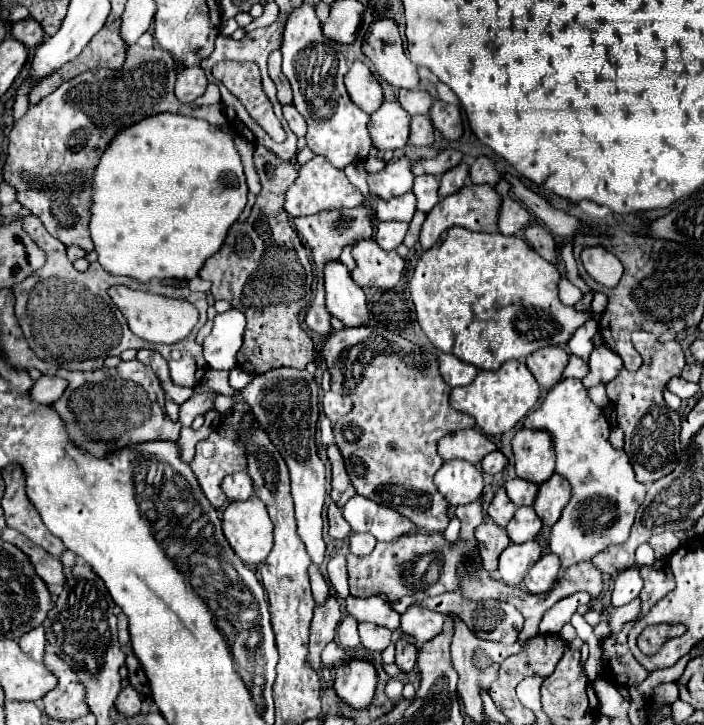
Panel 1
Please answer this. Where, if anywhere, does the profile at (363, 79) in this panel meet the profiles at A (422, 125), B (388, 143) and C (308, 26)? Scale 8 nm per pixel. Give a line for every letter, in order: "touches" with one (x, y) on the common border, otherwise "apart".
A: apart
B: touches (377, 108)
C: touches (349, 94)

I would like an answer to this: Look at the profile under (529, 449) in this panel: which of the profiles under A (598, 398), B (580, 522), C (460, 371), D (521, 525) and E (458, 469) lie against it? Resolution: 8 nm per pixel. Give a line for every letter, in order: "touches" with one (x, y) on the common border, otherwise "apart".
A: apart
B: touches (550, 442)
C: apart
D: apart
E: apart

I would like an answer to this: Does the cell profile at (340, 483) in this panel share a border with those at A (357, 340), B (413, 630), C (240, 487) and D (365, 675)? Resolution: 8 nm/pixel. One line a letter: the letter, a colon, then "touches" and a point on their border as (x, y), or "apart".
A: touches (345, 467)
B: apart
C: apart
D: apart

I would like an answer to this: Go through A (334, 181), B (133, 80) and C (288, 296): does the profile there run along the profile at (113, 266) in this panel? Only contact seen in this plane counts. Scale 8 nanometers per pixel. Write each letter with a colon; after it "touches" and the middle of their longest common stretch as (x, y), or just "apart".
A: apart
B: touches (100, 159)
C: touches (219, 248)

